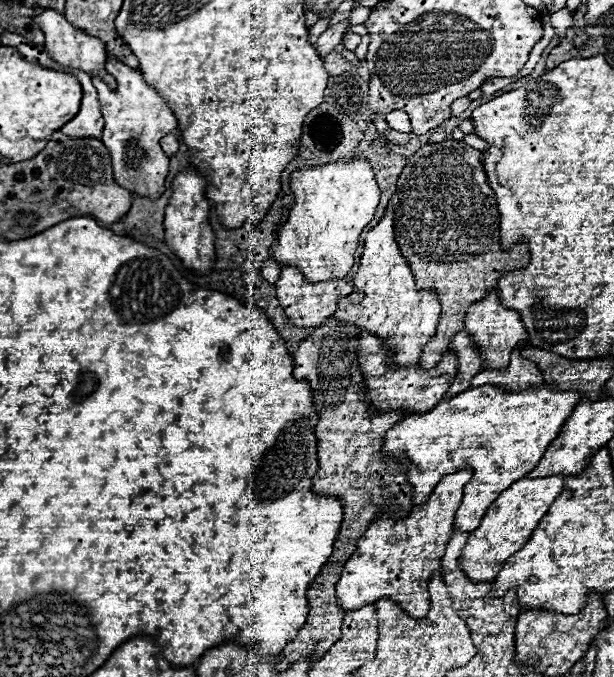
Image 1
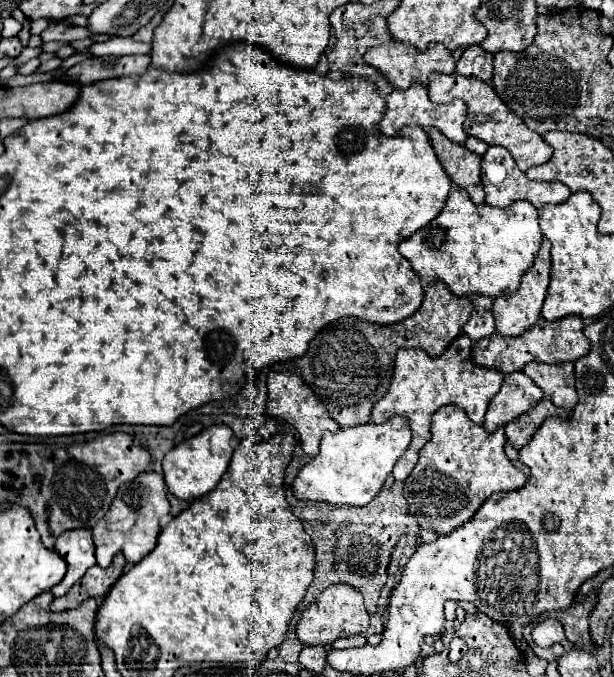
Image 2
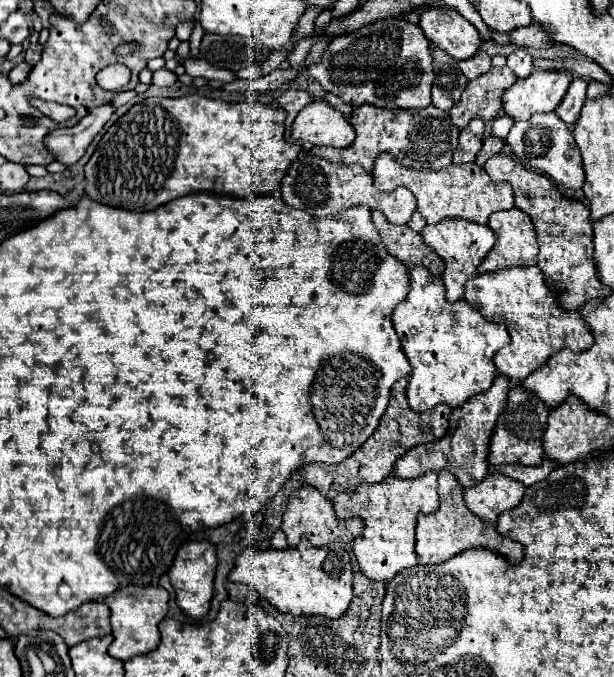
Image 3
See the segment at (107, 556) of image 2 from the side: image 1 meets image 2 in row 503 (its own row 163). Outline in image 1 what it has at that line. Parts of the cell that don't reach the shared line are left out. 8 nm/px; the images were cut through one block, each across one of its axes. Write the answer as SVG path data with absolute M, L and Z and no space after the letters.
M108 54L106 72L116 78L118 84L116 90L110 90L106 82L100 78L92 78L92 82L98 90L102 116L106 120L102 142L110 152L114 178L120 186L128 188L130 192L158 198L166 190L164 180L168 176L168 164L170 164L168 156L160 148L160 140L178 126L178 120L170 110L170 106L164 102L164 98L144 82L142 72L138 68L128 68L112 54Z

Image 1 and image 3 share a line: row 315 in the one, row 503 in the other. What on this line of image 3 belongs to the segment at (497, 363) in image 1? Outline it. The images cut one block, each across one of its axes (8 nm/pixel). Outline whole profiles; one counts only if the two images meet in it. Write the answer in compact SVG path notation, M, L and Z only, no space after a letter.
M490 472L482 482L464 490L464 502L476 516L496 524L504 510L512 510L522 500L524 490L526 486L522 482L502 472Z

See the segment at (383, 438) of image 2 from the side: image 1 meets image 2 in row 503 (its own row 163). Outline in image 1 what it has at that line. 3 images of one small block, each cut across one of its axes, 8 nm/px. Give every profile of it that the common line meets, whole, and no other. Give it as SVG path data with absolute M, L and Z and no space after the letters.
M344 158L322 166L302 166L290 174L290 186L294 192L294 208L290 210L286 224L278 232L278 248L272 252L272 256L280 266L290 264L300 268L308 282L348 276L354 266L358 238L366 224L374 218L374 210L380 200L380 190L376 186L372 166L364 158Z

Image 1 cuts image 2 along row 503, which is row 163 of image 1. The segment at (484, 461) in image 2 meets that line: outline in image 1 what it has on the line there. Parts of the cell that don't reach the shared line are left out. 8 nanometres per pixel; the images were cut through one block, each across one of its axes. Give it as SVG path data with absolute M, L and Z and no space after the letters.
M444 140L444 142L426 142L408 158L406 168L402 170L398 178L398 190L394 198L394 232L396 242L400 244L402 256L408 260L418 288L432 288L440 296L442 314L440 324L436 330L436 336L424 346L420 354L420 366L422 368L434 368L442 354L448 350L452 338L456 332L464 328L464 314L470 304L478 302L486 296L492 288L496 288L498 278L504 270L516 270L524 268L528 264L528 244L516 242L508 250L500 244L500 214L496 208L496 196L492 188L488 186L484 164L482 164L482 152L466 146L462 140Z

